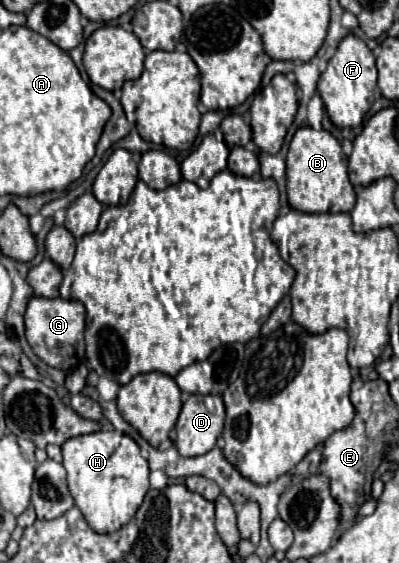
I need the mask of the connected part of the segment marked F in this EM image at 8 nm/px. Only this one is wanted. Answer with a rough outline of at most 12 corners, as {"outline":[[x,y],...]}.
{"outline":[[348,34],[318,80],[336,128],[356,128],[374,102],[376,62]]}

